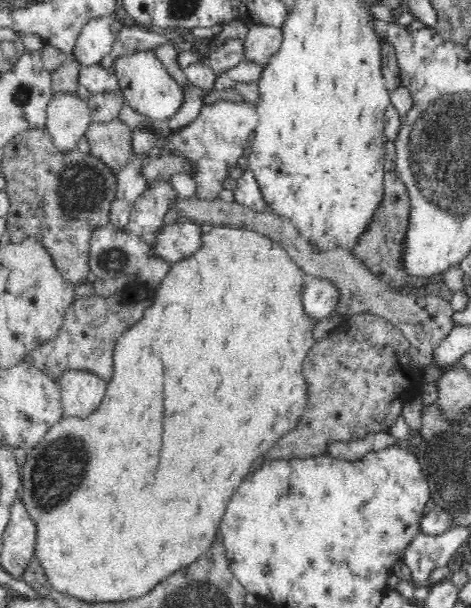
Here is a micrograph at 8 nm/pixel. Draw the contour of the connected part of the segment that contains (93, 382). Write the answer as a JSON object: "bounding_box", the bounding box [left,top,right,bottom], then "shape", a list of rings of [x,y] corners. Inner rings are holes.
{"bounding_box":[60,369,106,418],"shape":[[[67,369],[60,375],[60,390],[63,415],[85,418],[94,410],[105,396],[106,380],[92,372]]]}

